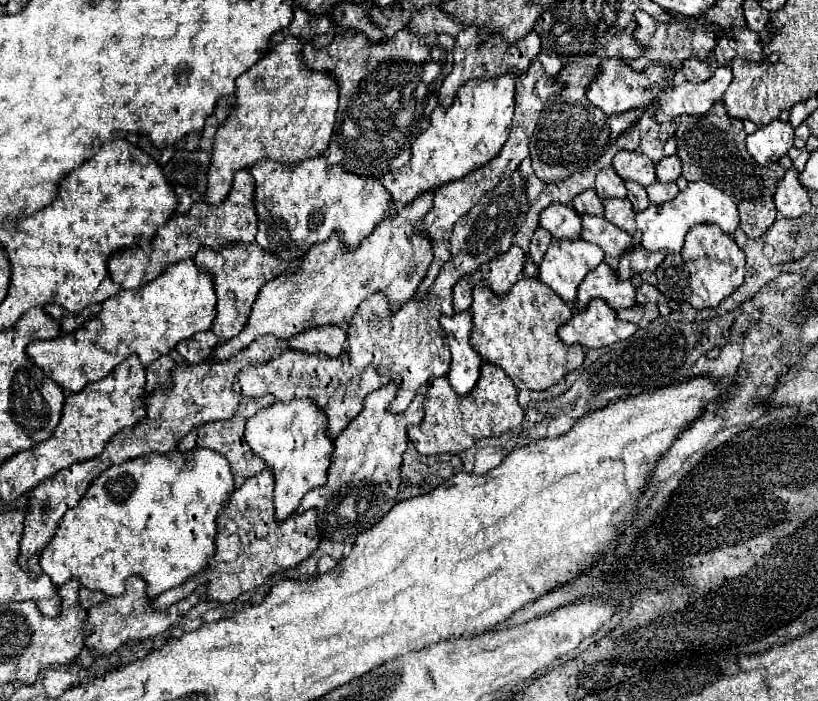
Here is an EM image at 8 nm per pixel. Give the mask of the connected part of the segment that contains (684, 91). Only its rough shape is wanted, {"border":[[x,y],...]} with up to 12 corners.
{"border":[[720,66],[706,82],[682,82],[668,92],[656,120],[708,112],[722,100],[732,68]]}

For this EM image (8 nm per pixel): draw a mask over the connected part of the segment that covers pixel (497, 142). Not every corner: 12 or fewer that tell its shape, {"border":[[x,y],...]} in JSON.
{"border":[[518,76],[470,80],[382,176],[398,206],[500,152]]}

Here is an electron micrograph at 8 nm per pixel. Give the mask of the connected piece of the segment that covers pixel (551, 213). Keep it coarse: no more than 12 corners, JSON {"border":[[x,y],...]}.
{"border":[[552,202],[540,226],[554,238],[580,238],[580,216],[568,204]]}

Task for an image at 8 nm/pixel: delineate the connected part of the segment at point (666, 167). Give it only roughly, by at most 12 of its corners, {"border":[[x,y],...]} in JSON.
{"border":[[666,156],[656,164],[660,182],[676,180],[682,172],[680,158]]}

